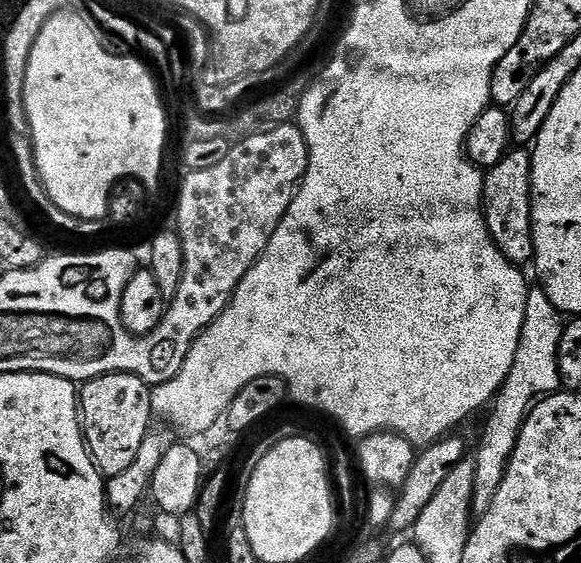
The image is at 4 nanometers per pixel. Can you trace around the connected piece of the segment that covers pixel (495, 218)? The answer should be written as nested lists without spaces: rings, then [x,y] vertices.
[[[518,146],[507,152],[504,158],[500,158],[496,166],[489,168],[482,181],[482,212],[486,216],[488,234],[492,234],[492,242],[496,242],[500,254],[519,266],[529,265],[534,258],[531,174],[531,153],[525,147]]]

